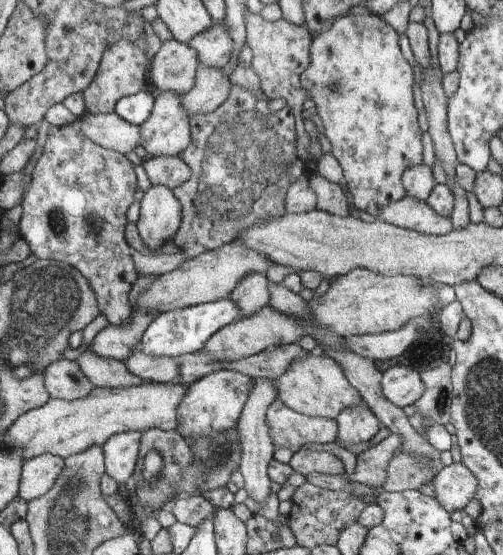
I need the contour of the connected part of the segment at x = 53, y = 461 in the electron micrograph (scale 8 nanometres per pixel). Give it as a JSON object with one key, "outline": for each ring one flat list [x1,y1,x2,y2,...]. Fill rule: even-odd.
{"outline":[[48,453,25,460,21,466,21,490,18,496,27,503,43,497,58,481,64,466,63,458]]}

